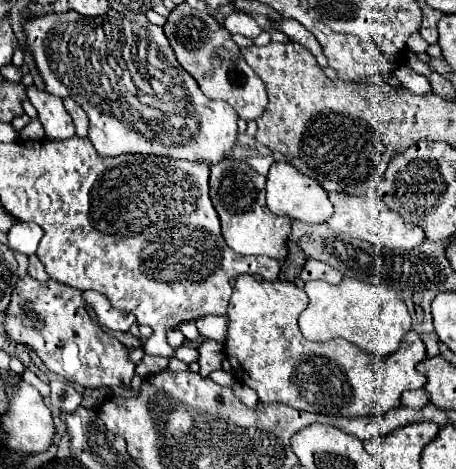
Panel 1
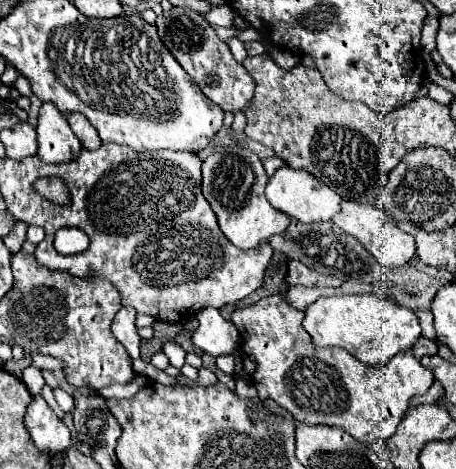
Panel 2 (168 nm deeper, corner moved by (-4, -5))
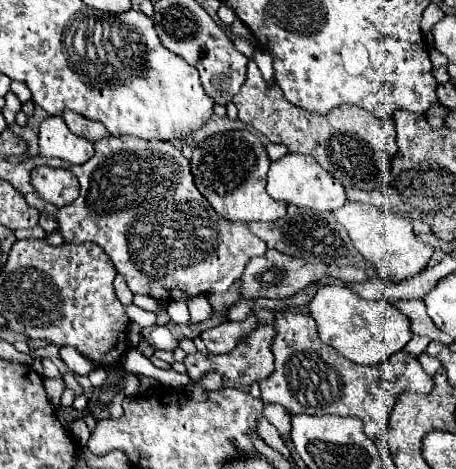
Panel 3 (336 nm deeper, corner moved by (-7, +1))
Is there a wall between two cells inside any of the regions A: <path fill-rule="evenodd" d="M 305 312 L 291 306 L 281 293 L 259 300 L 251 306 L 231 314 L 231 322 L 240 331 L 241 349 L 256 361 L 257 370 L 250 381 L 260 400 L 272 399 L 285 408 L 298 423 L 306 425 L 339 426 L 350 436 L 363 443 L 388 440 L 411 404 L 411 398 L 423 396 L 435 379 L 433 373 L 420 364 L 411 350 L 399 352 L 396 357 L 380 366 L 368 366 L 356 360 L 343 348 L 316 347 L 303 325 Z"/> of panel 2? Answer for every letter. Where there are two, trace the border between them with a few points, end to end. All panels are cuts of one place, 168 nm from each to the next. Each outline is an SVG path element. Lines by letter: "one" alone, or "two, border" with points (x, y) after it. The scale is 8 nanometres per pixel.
A: one

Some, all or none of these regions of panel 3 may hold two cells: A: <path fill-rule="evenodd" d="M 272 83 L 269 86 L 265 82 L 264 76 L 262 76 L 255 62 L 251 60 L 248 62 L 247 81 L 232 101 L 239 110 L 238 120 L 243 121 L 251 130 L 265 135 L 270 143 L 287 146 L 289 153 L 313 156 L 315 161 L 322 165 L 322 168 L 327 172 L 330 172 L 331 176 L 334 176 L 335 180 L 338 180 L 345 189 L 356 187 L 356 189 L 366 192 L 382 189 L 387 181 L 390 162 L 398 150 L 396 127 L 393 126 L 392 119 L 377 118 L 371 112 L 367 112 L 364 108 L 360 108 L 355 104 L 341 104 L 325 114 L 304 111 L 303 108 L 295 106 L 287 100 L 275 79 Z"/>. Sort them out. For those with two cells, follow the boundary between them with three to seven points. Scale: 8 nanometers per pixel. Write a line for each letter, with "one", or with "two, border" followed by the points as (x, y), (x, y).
A: one

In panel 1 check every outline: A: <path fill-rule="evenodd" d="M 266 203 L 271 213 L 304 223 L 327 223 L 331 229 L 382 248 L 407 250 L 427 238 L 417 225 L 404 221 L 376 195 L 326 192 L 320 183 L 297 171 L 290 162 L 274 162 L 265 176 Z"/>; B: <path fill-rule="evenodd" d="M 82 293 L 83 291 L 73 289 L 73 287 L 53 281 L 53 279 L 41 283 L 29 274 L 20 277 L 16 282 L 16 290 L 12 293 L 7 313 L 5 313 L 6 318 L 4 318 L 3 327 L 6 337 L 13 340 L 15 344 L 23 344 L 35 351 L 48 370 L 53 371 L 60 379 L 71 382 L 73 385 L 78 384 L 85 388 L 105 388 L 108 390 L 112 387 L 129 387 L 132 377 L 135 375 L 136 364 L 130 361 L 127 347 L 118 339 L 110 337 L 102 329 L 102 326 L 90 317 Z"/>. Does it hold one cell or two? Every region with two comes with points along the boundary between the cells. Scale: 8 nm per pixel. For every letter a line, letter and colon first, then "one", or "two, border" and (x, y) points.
A: two, border (327, 192), (332, 205), (332, 213), (327, 218), (327, 222)
B: one

